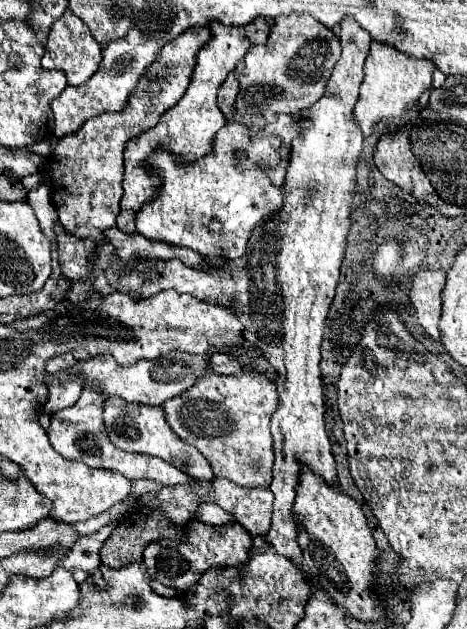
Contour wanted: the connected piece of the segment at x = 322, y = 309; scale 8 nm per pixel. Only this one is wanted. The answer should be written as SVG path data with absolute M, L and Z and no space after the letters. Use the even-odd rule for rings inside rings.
M346 16L340 24L340 42L342 58L334 66L322 98L298 116L302 134L294 138L292 160L282 186L284 204L270 220L254 228L244 256L238 260L226 260L226 264L214 272L192 270L176 258L140 260L132 272L122 272L122 260L110 244L104 244L104 248L98 248L98 252L90 256L90 276L80 282L70 280L70 292L66 292L68 302L102 298L98 292L90 292L90 280L98 272L106 272L110 286L132 298L148 298L160 290L174 288L176 292L190 294L202 302L226 304L234 308L246 328L252 326L252 346L262 348L264 356L276 368L280 400L270 424L276 448L270 490L276 500L272 524L268 534L264 534L264 540L296 566L302 566L302 550L296 540L300 524L296 522L294 512L302 466L310 468L328 486L338 486L336 462L324 428L322 374L318 364L324 320L334 300L346 236L352 226L350 216L356 196L356 168L362 154L362 132L354 126L352 110L358 100L358 88L364 78L362 66L372 38L352 16Z

